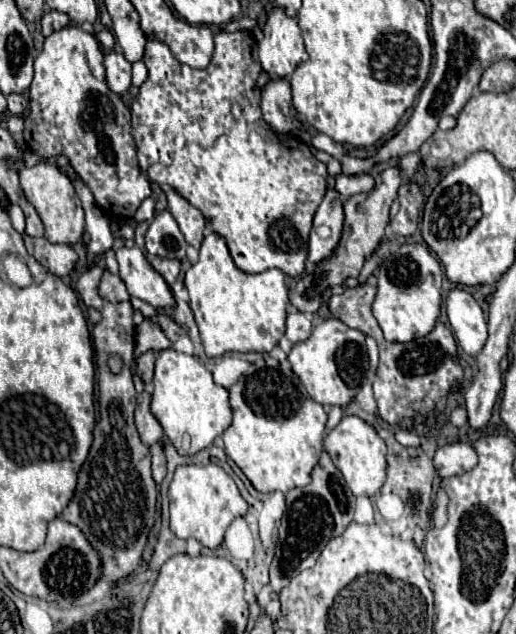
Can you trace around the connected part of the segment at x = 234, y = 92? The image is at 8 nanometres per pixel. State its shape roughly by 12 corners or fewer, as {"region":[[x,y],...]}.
{"region":[[249,31],[149,39],[141,169],[241,271],[303,275],[327,167],[273,131]]}

